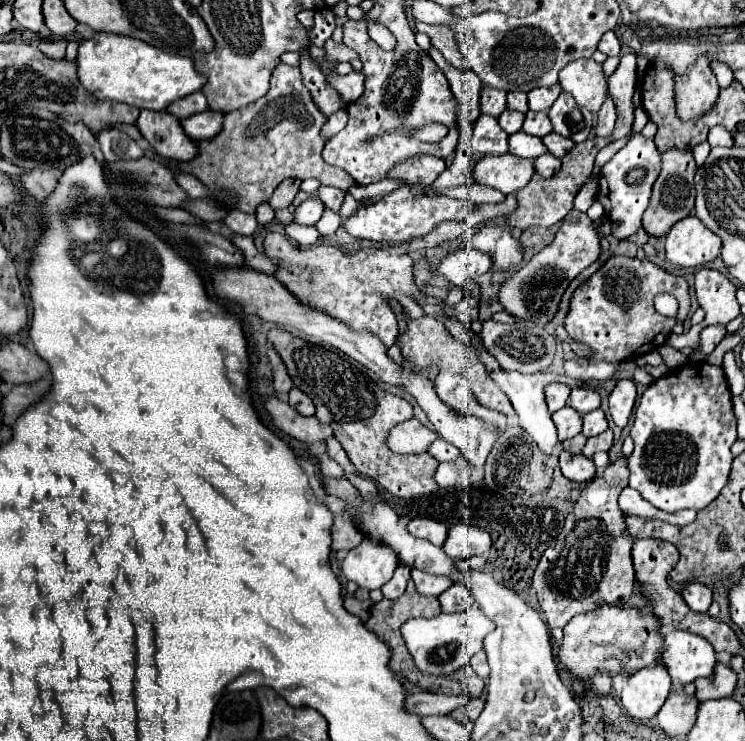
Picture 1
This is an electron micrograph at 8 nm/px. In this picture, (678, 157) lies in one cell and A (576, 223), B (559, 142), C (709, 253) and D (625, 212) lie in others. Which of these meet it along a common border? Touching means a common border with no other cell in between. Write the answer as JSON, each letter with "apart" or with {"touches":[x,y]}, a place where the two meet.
{"A":"apart","B":"apart","C":{"touches":[676,222]},"D":{"touches":[651,190]}}

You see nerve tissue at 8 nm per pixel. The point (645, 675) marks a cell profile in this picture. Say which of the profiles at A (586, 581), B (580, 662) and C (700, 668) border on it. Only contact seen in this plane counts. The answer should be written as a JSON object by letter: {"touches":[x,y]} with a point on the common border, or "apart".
{"A":"apart","B":{"touches":[644,666]},"C":{"touches":[668,673]}}

